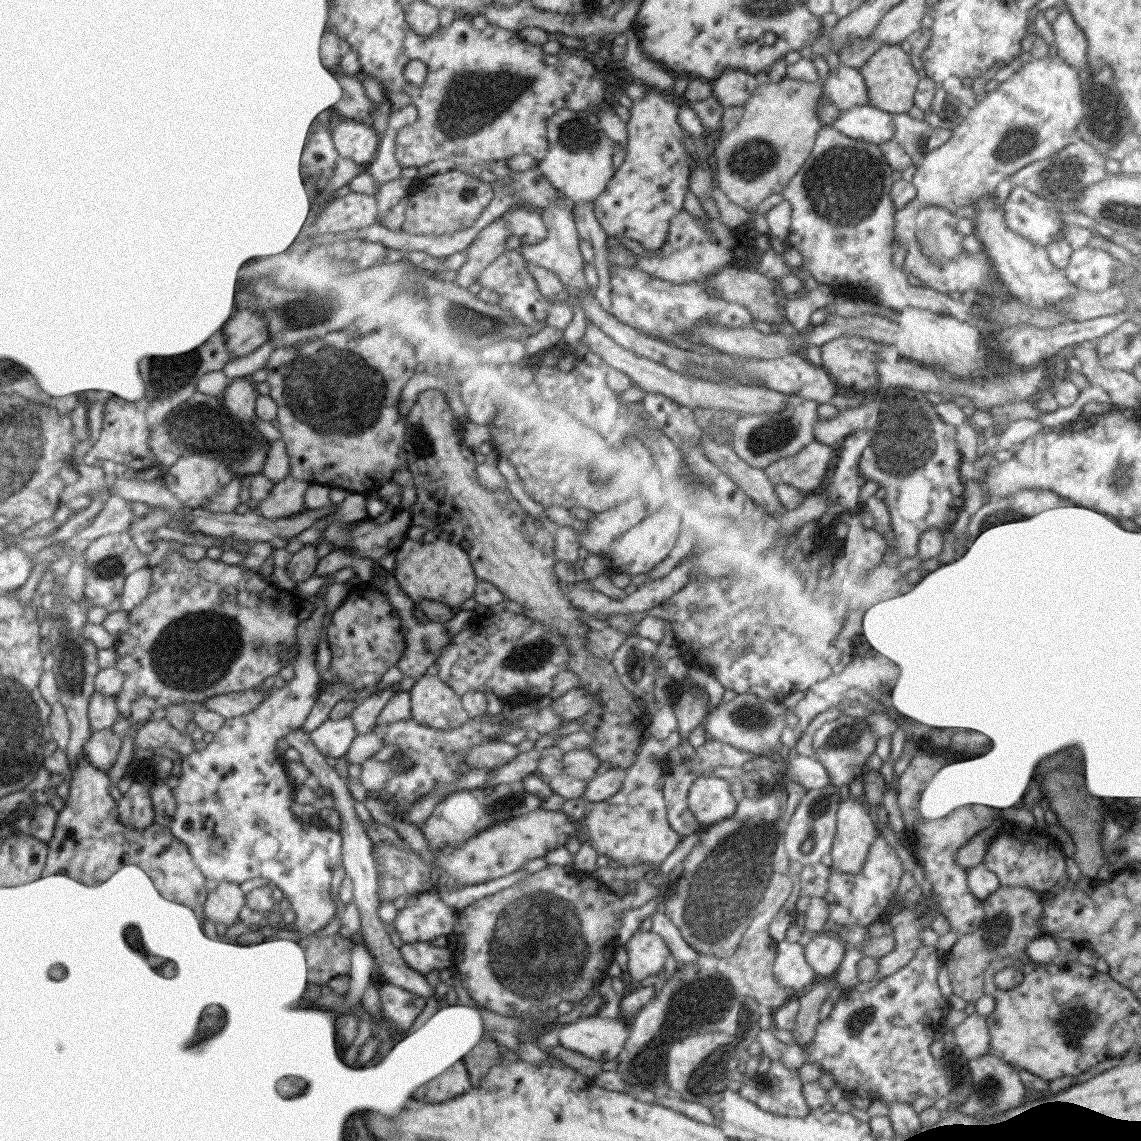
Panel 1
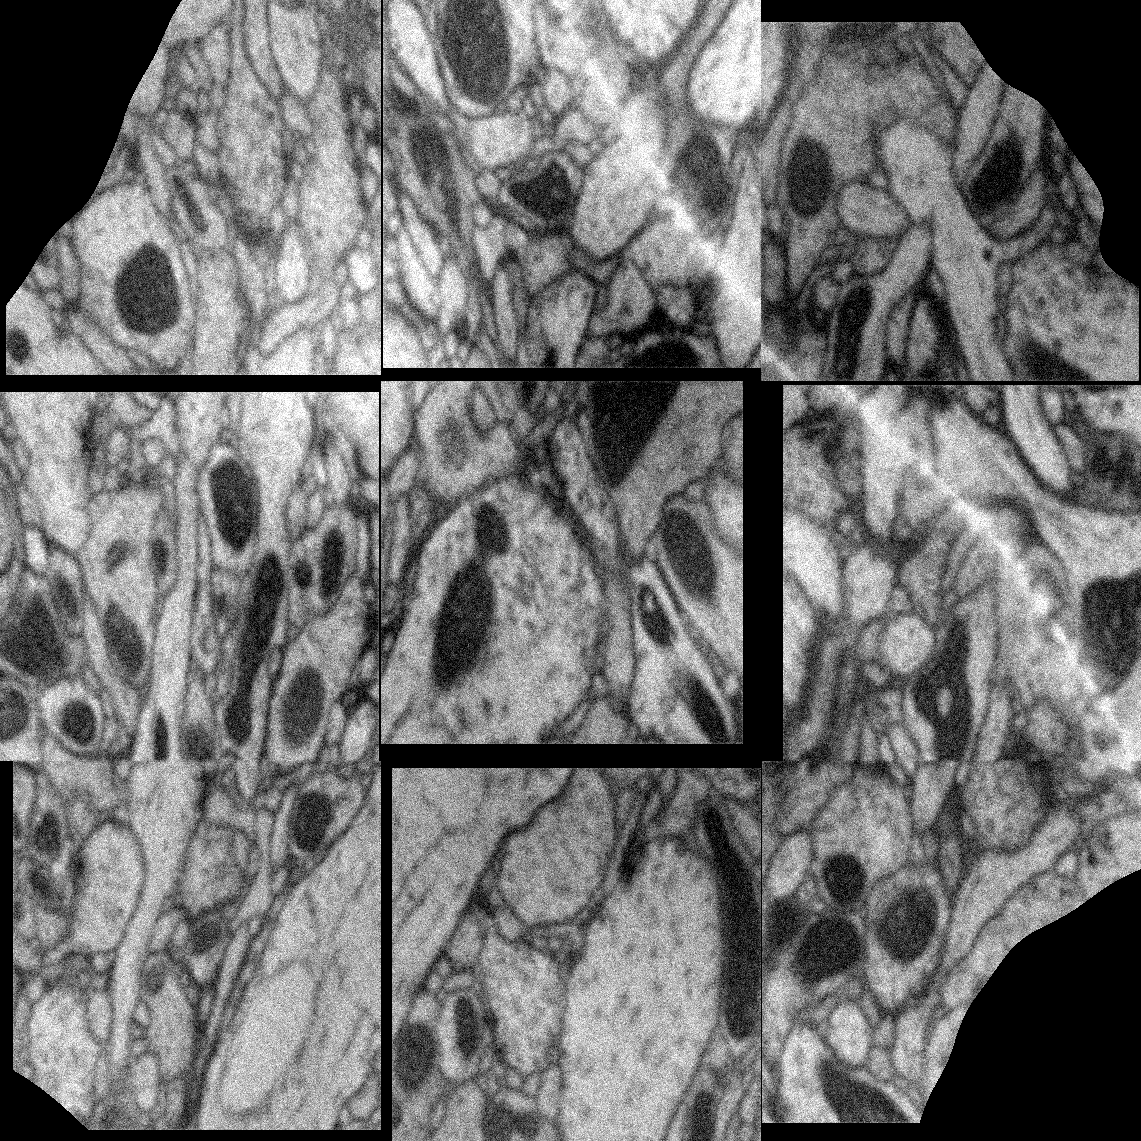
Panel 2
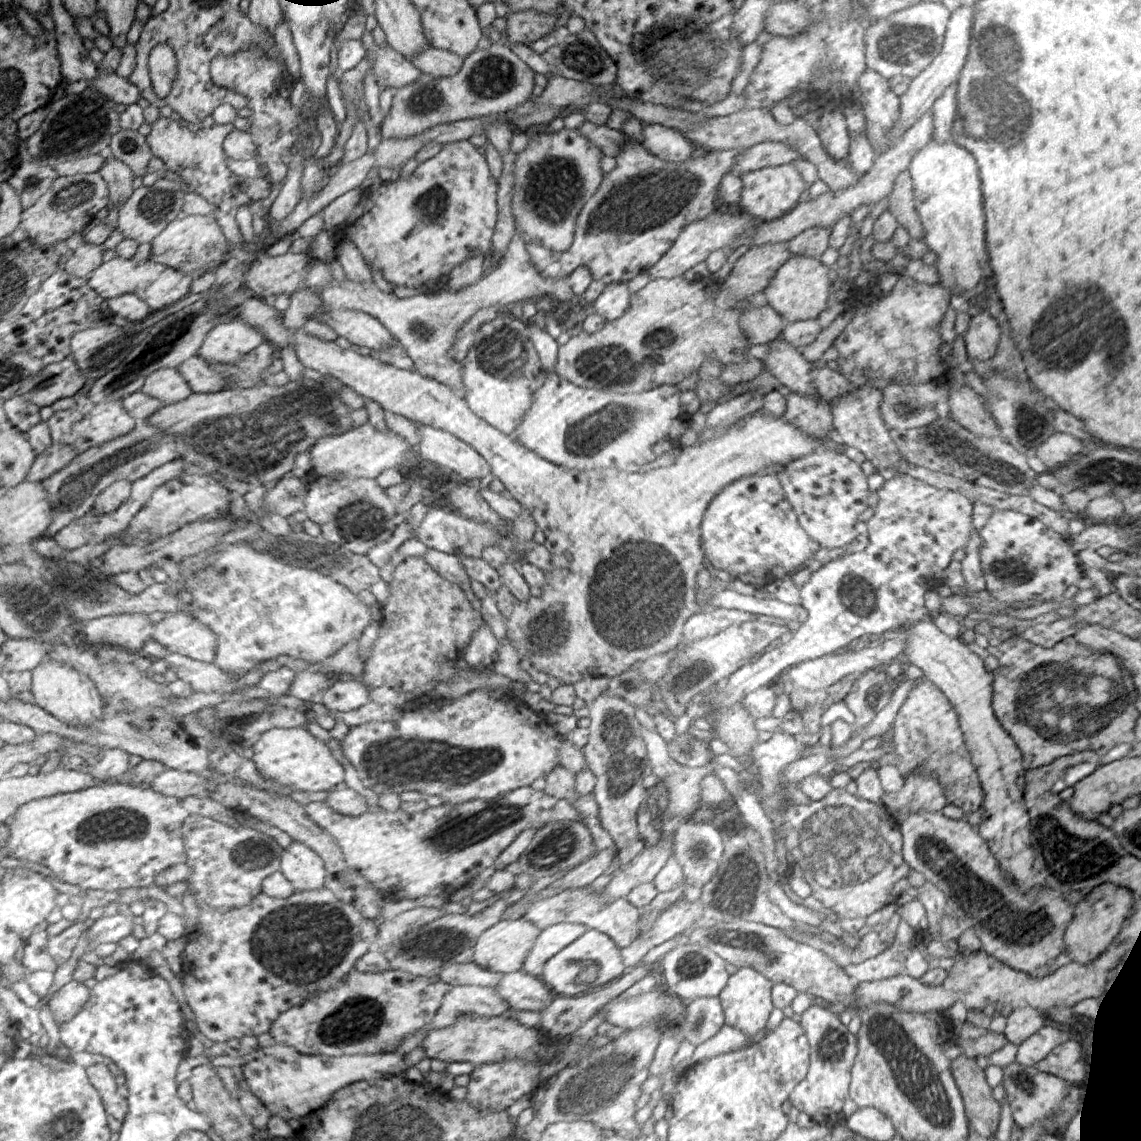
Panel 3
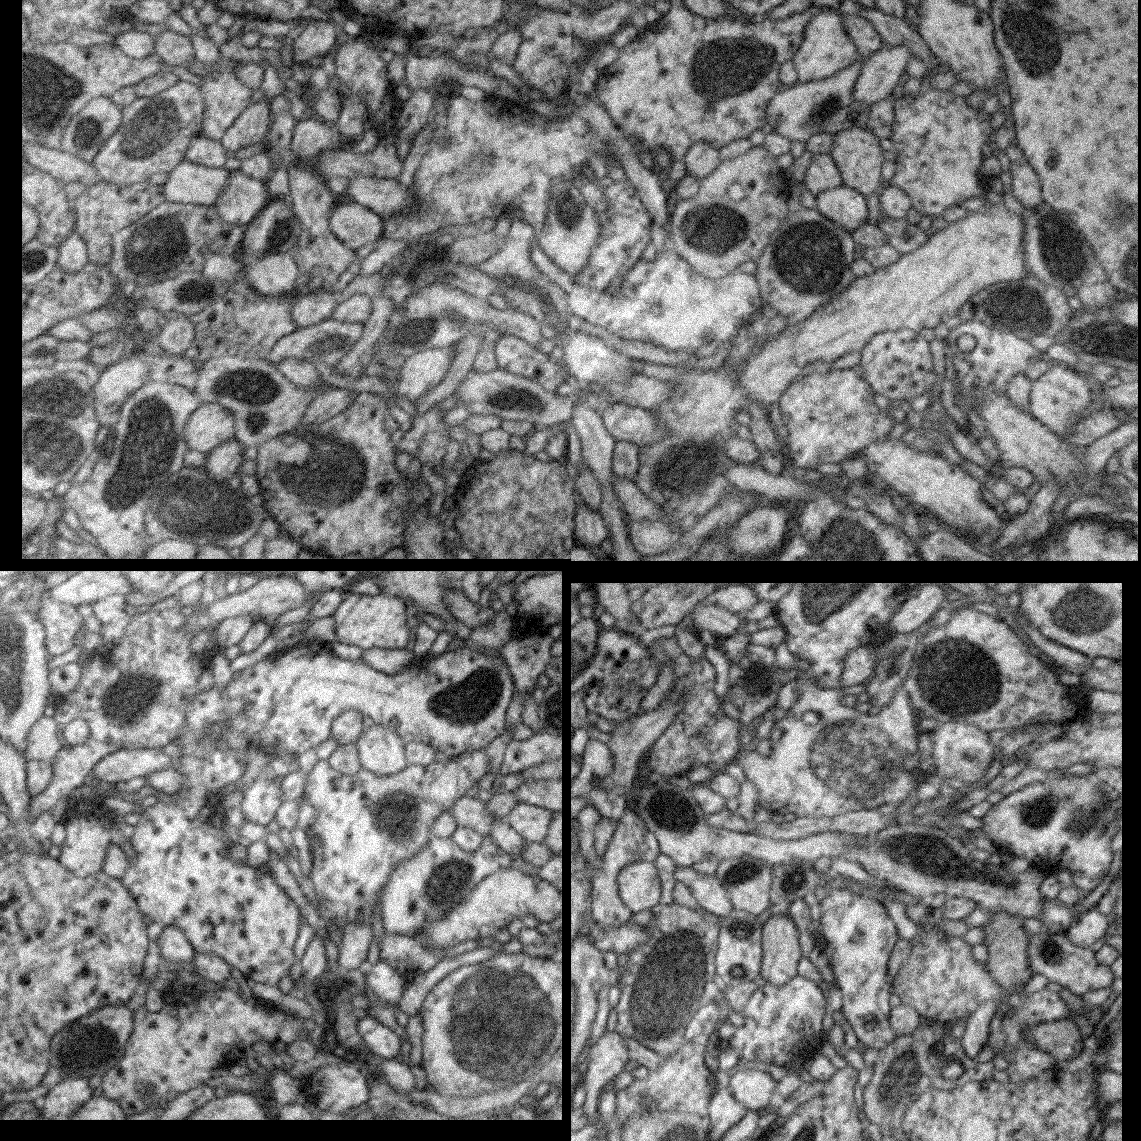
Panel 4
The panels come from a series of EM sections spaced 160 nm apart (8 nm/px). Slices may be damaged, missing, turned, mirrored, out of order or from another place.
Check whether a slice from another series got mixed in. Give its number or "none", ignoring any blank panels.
2

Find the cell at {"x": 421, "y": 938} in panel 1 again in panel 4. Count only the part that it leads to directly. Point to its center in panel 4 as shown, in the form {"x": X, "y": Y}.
{"x": 386, "y": 983}

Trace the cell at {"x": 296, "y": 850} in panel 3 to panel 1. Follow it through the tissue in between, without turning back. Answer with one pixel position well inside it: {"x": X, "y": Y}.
{"x": 435, "y": 704}

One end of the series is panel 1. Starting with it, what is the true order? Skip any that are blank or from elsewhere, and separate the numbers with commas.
1, 4, 3

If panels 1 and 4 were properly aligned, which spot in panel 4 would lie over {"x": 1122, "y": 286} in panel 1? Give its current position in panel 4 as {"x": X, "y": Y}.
{"x": 1076, "y": 410}

